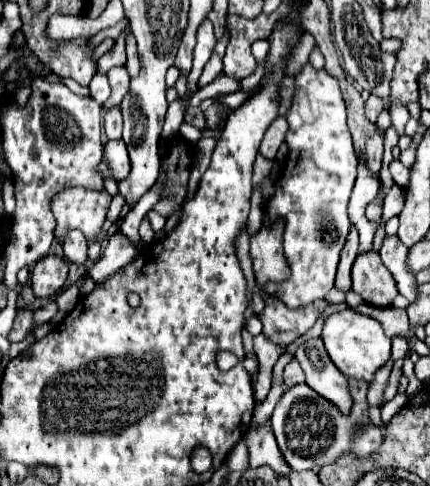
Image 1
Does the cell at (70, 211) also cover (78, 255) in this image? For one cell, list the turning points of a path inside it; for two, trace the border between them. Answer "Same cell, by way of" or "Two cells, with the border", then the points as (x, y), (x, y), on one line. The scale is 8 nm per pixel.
Two cells, with the border (62, 244), (66, 240), (66, 235), (73, 230), (79, 230), (79, 232), (82, 232), (83, 236), (86, 236), (86, 239), (88, 240)

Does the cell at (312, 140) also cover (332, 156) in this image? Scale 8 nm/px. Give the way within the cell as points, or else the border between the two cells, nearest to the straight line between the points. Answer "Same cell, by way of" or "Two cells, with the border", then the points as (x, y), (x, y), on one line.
Same cell, by way of (318, 154)

